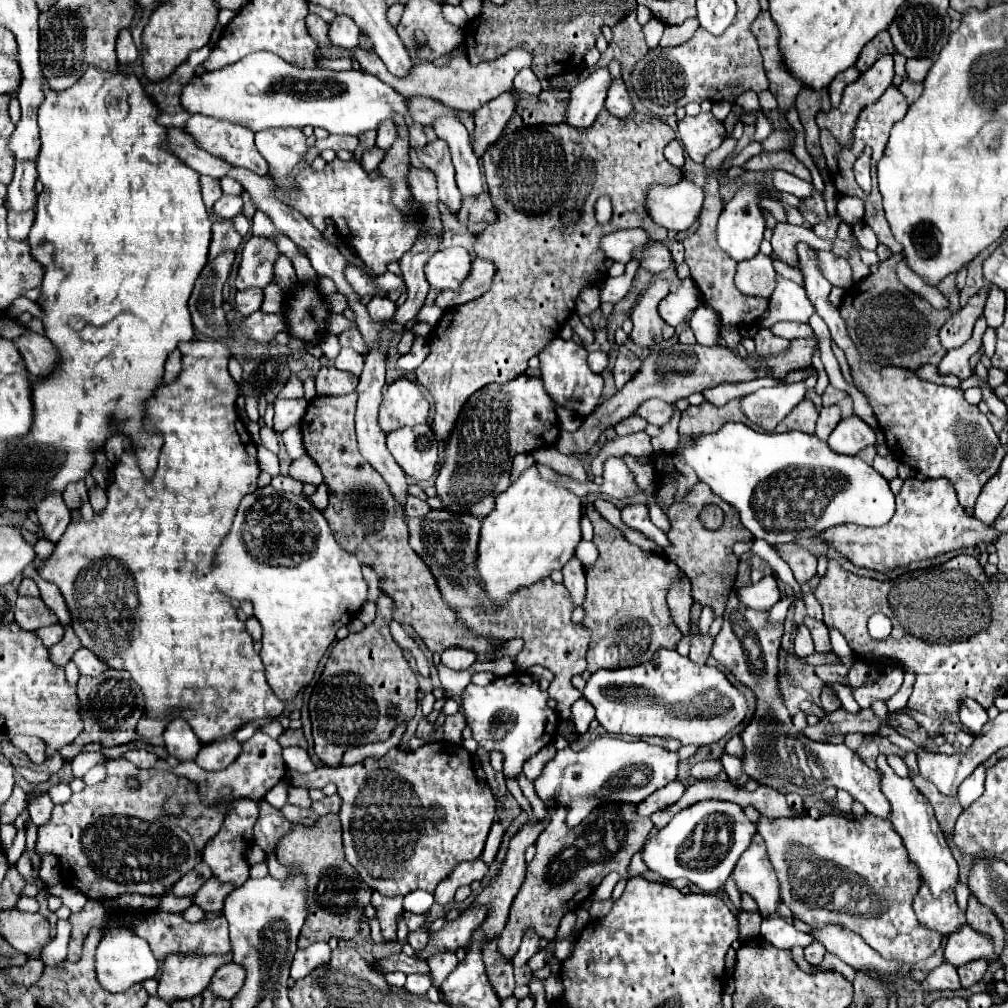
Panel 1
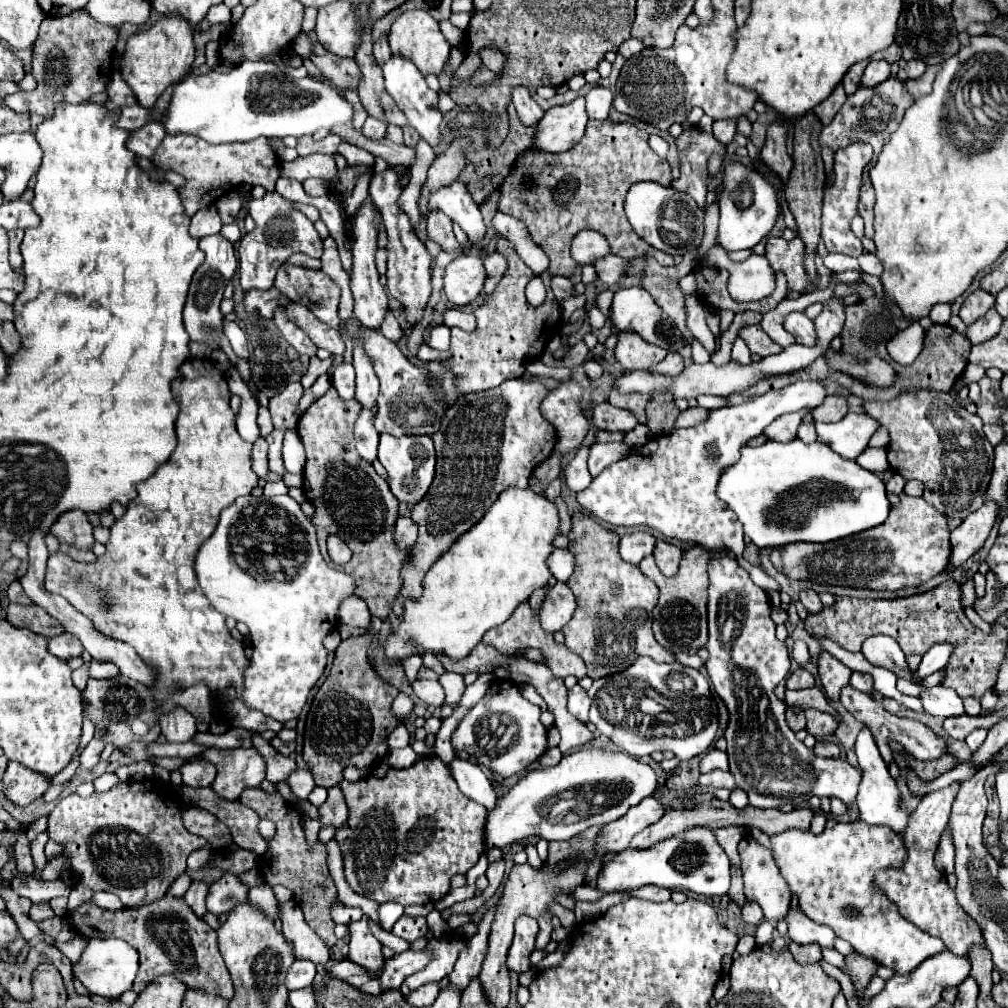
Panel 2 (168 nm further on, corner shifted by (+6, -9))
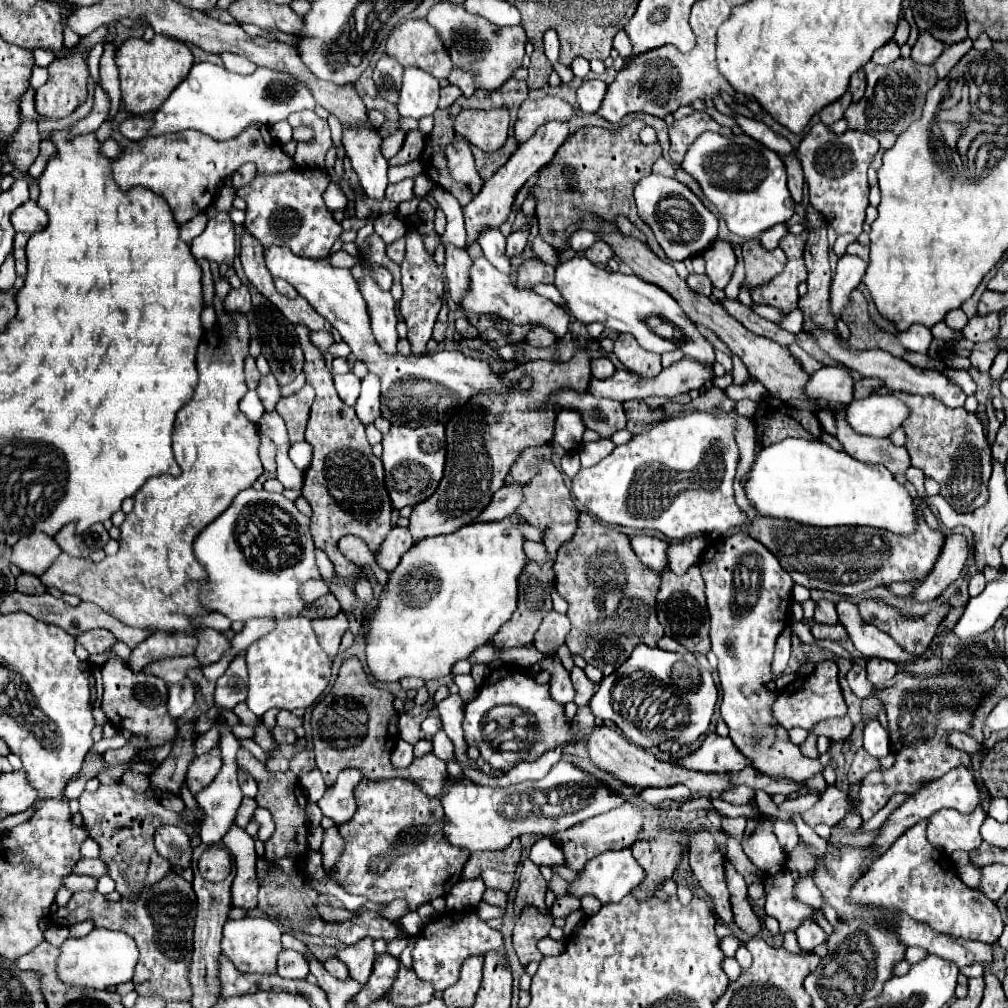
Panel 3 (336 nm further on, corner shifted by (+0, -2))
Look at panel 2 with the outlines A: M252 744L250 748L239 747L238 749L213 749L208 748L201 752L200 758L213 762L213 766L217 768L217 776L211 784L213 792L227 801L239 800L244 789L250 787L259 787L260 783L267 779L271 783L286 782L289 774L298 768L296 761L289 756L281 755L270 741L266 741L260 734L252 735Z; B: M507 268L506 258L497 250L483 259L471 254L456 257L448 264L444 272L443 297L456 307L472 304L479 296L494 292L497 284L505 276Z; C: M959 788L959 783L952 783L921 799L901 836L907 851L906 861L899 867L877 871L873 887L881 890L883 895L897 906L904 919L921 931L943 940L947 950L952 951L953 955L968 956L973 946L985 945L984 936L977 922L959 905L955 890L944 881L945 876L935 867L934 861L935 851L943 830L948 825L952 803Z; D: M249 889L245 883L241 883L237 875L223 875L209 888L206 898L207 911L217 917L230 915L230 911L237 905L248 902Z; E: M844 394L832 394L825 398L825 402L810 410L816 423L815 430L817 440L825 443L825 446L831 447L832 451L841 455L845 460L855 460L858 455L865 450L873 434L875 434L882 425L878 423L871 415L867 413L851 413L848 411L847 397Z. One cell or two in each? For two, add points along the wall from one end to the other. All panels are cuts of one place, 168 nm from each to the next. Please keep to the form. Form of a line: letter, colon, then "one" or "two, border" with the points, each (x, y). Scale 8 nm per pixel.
A: two, border (251, 747), (264, 761), (265, 778)
B: two, border (482, 259), (485, 270), (485, 280), (481, 288), (482, 294)
C: one
D: one
E: two, border (846, 411), (836, 421), (816, 422)

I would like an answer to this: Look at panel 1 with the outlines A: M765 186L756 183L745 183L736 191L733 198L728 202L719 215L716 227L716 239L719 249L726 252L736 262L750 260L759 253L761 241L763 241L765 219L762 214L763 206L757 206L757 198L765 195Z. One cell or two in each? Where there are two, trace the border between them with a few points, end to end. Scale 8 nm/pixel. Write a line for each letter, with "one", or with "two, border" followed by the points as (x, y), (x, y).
A: one

